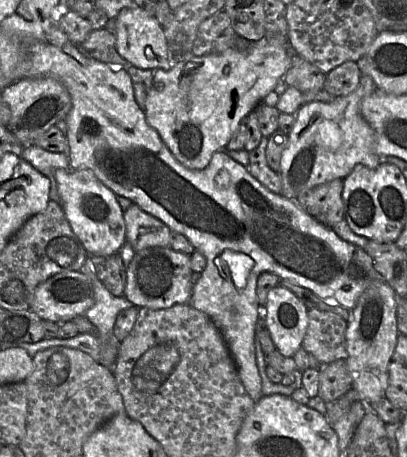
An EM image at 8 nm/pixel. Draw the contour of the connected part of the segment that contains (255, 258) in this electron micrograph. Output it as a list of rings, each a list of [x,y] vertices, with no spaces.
[[[52,22],[46,33],[46,40],[26,41],[21,45],[20,78],[52,76],[58,79],[68,90],[71,97],[71,109],[65,118],[67,123],[67,139],[69,144],[70,169],[89,169],[95,176],[116,195],[123,196],[139,206],[143,211],[156,217],[166,224],[171,231],[184,235],[195,251],[200,252],[206,258],[206,267],[200,274],[192,288],[192,295],[188,305],[206,314],[220,331],[229,352],[236,365],[239,378],[251,399],[256,403],[262,397],[261,378],[256,365],[255,355],[255,328],[258,320],[258,302],[256,298],[256,284],[259,275],[263,272],[276,274],[281,280],[288,280],[296,285],[312,291],[322,299],[333,299],[342,307],[351,311],[357,304],[360,296],[373,283],[383,281],[374,269],[370,257],[359,246],[342,240],[331,228],[328,228],[303,211],[295,200],[283,197],[267,189],[255,179],[246,167],[234,161],[227,155],[227,151],[215,152],[207,167],[201,170],[192,170],[183,166],[171,153],[162,141],[158,132],[147,122],[145,112],[138,106],[131,78],[123,66],[110,66],[90,56],[80,44],[73,43],[57,23]]]

